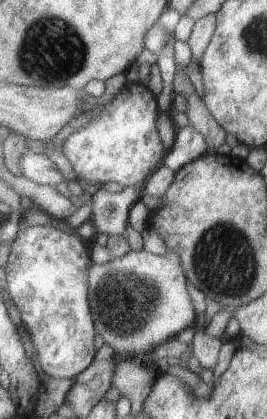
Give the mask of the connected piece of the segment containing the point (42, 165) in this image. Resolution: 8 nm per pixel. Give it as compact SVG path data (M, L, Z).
M32 150L26 151L26 153L22 155L22 159L20 159L20 169L22 169L24 177L36 181L36 183L52 187L57 187L61 183L68 183L47 155L42 155Z

